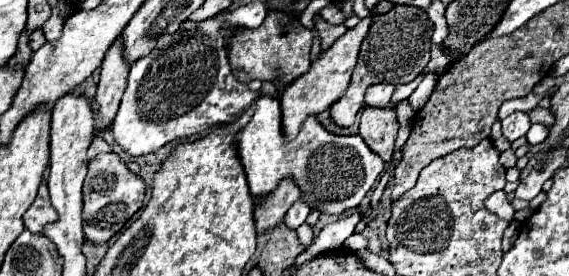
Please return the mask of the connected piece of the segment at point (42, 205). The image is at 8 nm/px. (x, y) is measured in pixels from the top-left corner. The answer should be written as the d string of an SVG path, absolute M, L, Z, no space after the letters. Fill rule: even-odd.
M43 182L39 186L39 194L33 200L33 204L29 206L29 210L23 216L25 220L25 228L31 232L41 232L41 228L49 222L49 220L57 220L57 212L53 212L51 200L49 200L49 192L47 192L47 184Z

